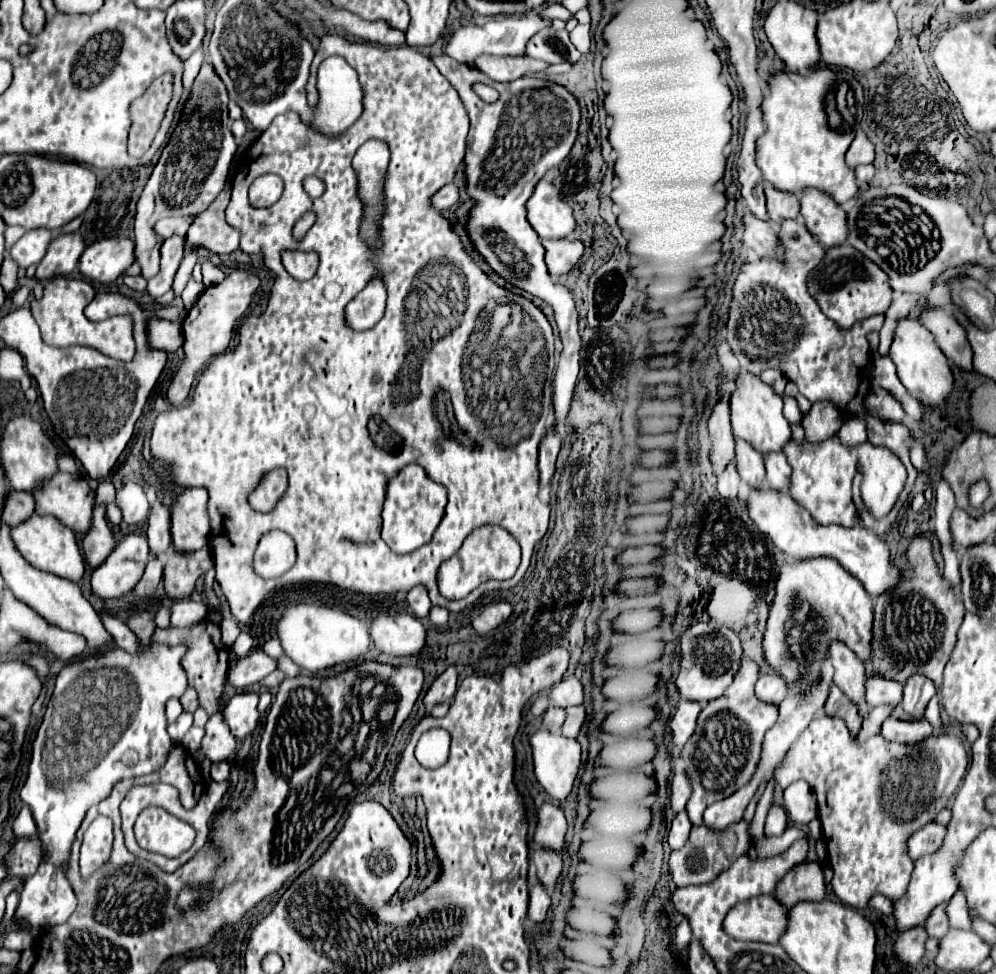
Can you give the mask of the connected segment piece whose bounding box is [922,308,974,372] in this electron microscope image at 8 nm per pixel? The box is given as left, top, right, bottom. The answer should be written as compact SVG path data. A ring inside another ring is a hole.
M926 308L922 314L922 324L934 334L940 350L952 360L952 364L960 370L972 372L974 350L966 338L966 330L958 324L958 320L942 308Z

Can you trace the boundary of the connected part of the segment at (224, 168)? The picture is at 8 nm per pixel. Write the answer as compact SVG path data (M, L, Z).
M202 64L202 70L190 90L190 98L184 104L184 110L194 110L190 120L182 120L180 132L184 136L184 142L170 142L162 150L162 156L136 204L134 256L144 278L152 278L160 270L162 238L154 234L154 222L170 216L198 218L222 192L228 178L230 162L238 148L230 132L228 92L210 64Z

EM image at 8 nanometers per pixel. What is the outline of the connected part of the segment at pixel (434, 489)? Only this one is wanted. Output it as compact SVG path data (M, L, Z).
M408 464L394 474L386 486L386 500L382 510L382 538L398 554L409 553L430 542L440 524L448 498L442 484L430 480L422 466Z

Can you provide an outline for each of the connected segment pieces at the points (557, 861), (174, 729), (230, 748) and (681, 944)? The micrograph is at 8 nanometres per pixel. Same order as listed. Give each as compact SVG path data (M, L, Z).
M534 848L532 850L532 860L536 862L536 870L538 870L538 880L552 890L560 878L562 872L562 858L556 850L540 850Z
M184 712L174 724L170 724L168 726L168 734L172 736L172 740L176 740L176 742L180 742L182 738L184 738L184 734L190 730L190 726L192 726L192 714L190 712Z
M222 712L210 716L206 724L206 736L202 740L202 752L210 762L230 760L236 752L236 738L230 734L228 726L224 724Z
M682 920L682 922L676 926L674 948L676 948L678 952L684 952L684 950L688 948L690 940L692 940L692 930L690 930L690 926L688 926L688 920Z

